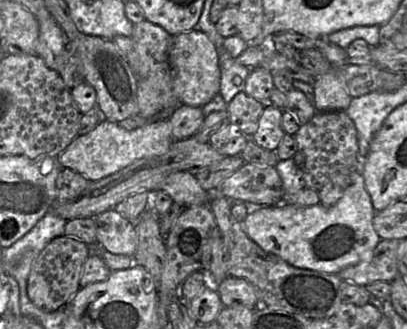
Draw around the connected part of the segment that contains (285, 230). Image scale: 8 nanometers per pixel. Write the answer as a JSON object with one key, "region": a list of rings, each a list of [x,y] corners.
{"region":[[[360,170],[350,173],[350,183],[345,188],[342,197],[330,207],[324,207],[320,203],[312,206],[280,203],[253,207],[249,209],[241,225],[249,238],[263,250],[279,256],[289,264],[322,273],[337,274],[340,270],[371,257],[373,250],[381,240],[373,226],[374,216],[375,209]]]}

